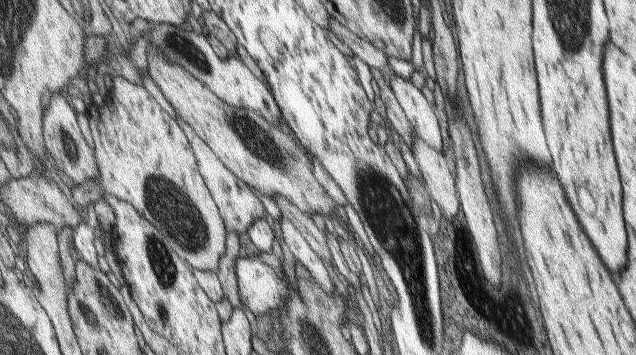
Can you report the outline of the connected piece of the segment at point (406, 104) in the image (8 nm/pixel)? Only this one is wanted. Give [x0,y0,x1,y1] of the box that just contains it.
[391,74,443,151]

